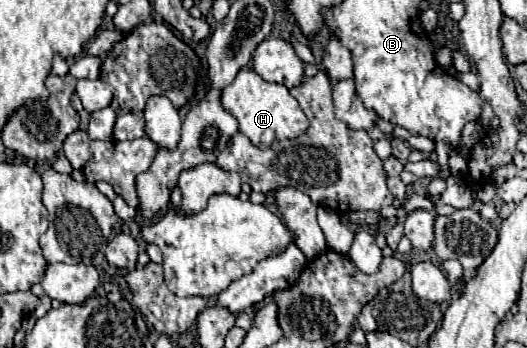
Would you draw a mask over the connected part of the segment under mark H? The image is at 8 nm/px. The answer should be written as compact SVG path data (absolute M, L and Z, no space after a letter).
M243 67L235 81L225 87L221 97L225 109L239 121L239 131L245 133L257 147L270 147L275 141L293 139L309 127L299 103L289 95L289 89L279 83L263 81L253 69Z

